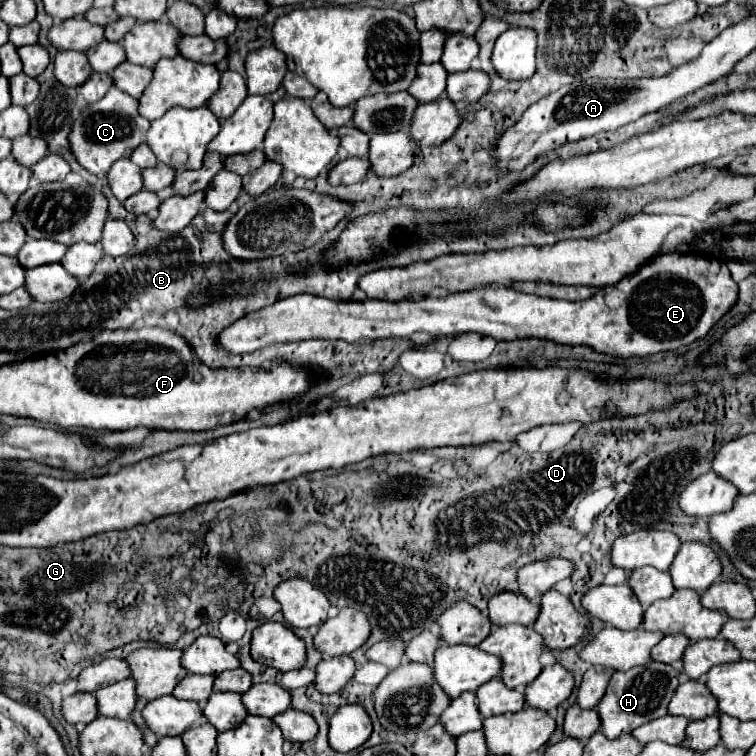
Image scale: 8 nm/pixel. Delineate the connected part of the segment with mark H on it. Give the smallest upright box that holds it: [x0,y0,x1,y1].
[596,661,680,739]

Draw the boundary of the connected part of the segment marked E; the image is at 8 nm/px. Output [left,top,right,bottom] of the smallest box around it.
[216,253,738,357]

